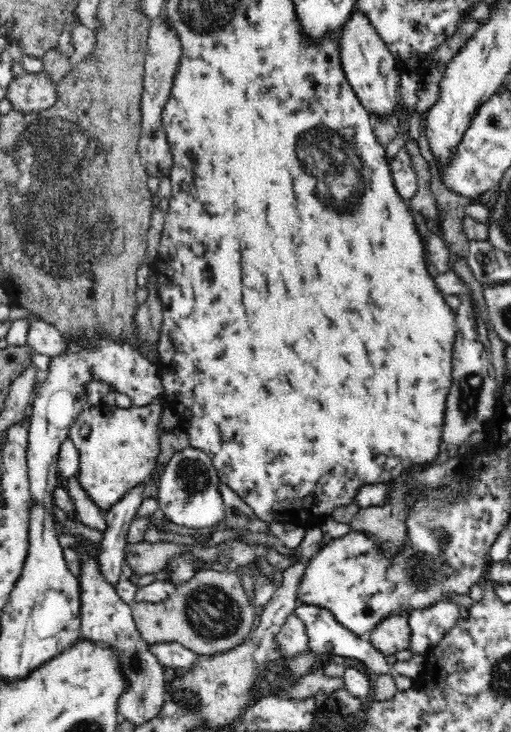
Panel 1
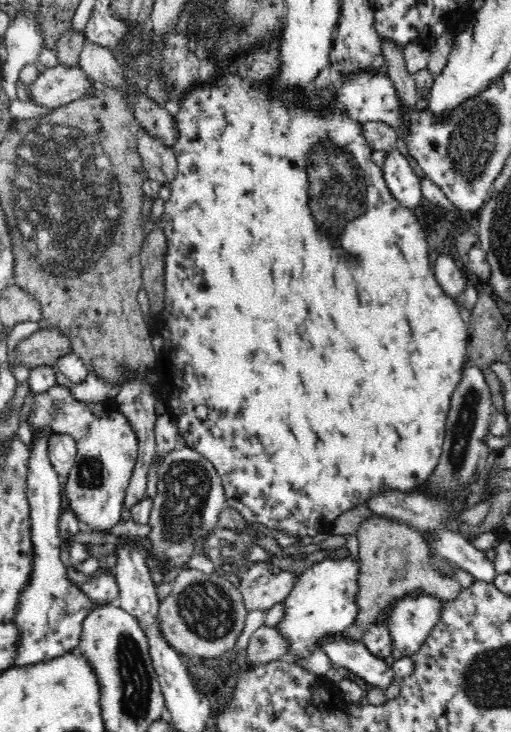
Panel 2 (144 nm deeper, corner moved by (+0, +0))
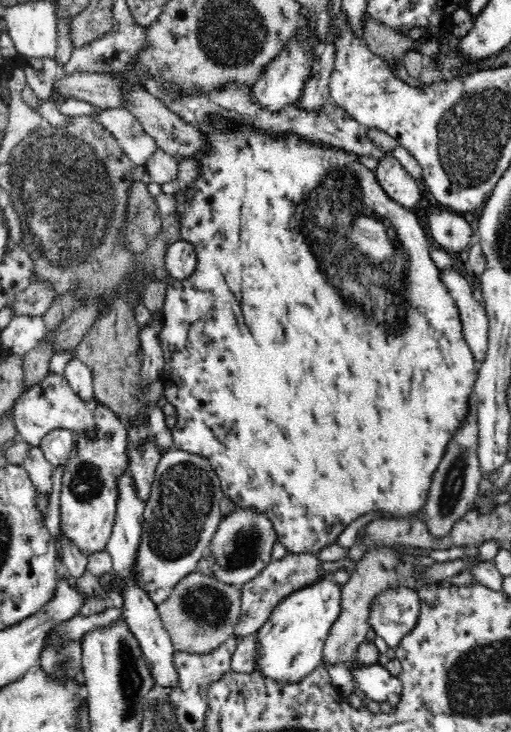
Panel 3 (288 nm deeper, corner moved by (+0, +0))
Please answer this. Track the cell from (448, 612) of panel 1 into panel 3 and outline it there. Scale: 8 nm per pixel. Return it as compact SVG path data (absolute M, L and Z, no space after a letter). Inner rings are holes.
M396 588L382 592L374 602L370 626L376 636L382 636L388 646L400 648L402 640L412 634L420 620L420 592Z

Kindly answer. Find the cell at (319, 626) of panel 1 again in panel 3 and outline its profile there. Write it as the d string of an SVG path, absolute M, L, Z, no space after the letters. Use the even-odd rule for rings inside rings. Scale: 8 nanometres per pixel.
M350 660L344 666L350 670L354 684L358 686L360 692L366 694L368 700L374 700L378 704L398 706L398 702L402 698L404 684L386 666L382 666L382 662L358 664L356 660Z

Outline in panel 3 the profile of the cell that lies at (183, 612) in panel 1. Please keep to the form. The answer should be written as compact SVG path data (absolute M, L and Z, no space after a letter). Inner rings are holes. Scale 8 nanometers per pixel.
M200 572L184 576L172 590L172 594L158 604L160 616L164 620L164 628L168 630L176 652L186 654L212 654L218 650L228 638L232 638L236 624L242 614L240 588L234 584L226 584L216 580L214 576L206 576Z

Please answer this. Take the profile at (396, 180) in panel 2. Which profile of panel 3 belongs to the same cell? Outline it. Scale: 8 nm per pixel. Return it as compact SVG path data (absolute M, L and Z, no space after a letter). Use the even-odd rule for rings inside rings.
M386 154L382 162L378 162L376 178L392 200L400 202L408 210L416 210L420 202L420 188L392 154Z

